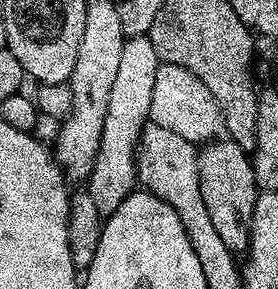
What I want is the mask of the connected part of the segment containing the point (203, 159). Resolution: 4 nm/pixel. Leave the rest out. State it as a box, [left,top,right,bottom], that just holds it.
[199,142,261,254]

